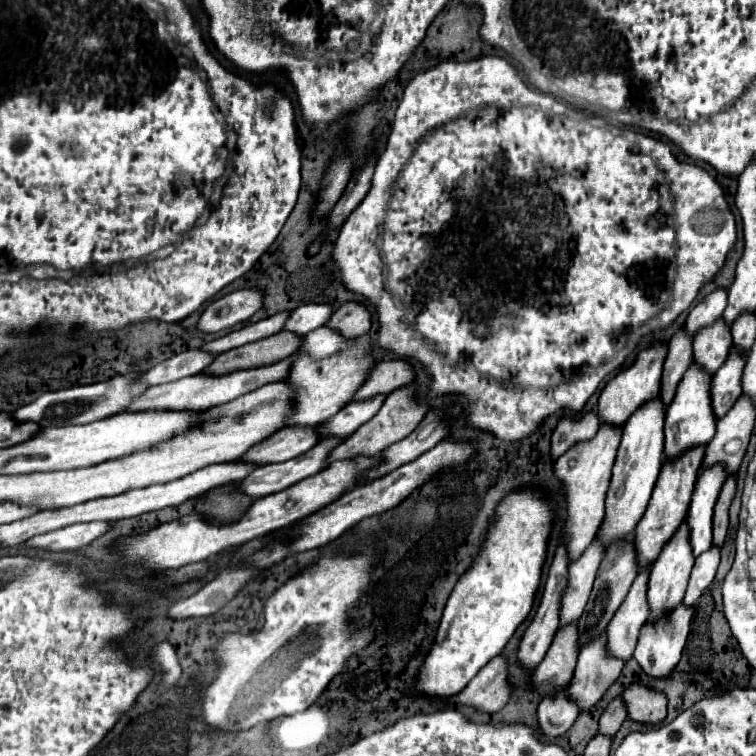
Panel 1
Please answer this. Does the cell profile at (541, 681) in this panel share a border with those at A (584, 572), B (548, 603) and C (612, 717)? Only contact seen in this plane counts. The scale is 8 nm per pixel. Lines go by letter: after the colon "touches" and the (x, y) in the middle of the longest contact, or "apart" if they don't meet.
A: touches (569, 623)
B: touches (548, 648)
C: apart

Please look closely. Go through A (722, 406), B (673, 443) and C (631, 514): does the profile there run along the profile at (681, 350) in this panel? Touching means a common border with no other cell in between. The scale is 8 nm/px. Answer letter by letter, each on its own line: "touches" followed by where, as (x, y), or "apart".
A: apart
B: touches (678, 382)
C: touches (663, 399)

